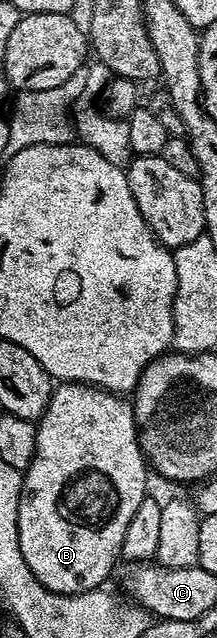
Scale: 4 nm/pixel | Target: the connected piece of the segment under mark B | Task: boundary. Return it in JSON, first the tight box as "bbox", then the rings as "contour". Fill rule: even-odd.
{"bbox":[19,382,149,596],"contour":[[[63,382],[52,391],[47,409],[37,421],[35,456],[23,478],[25,495],[19,504],[21,554],[34,579],[62,596],[93,592],[107,580],[121,556],[125,530],[137,506],[148,495],[149,465],[139,447],[135,410],[122,395],[78,382]]]}

